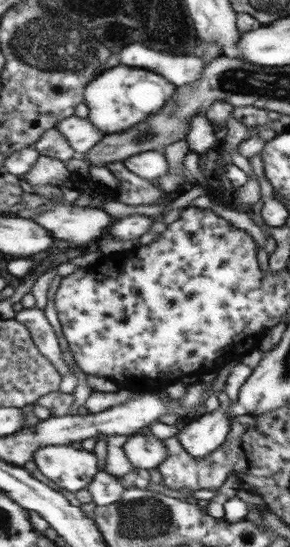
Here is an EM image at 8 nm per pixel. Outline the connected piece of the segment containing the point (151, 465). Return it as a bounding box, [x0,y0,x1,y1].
[125,433,169,469]

